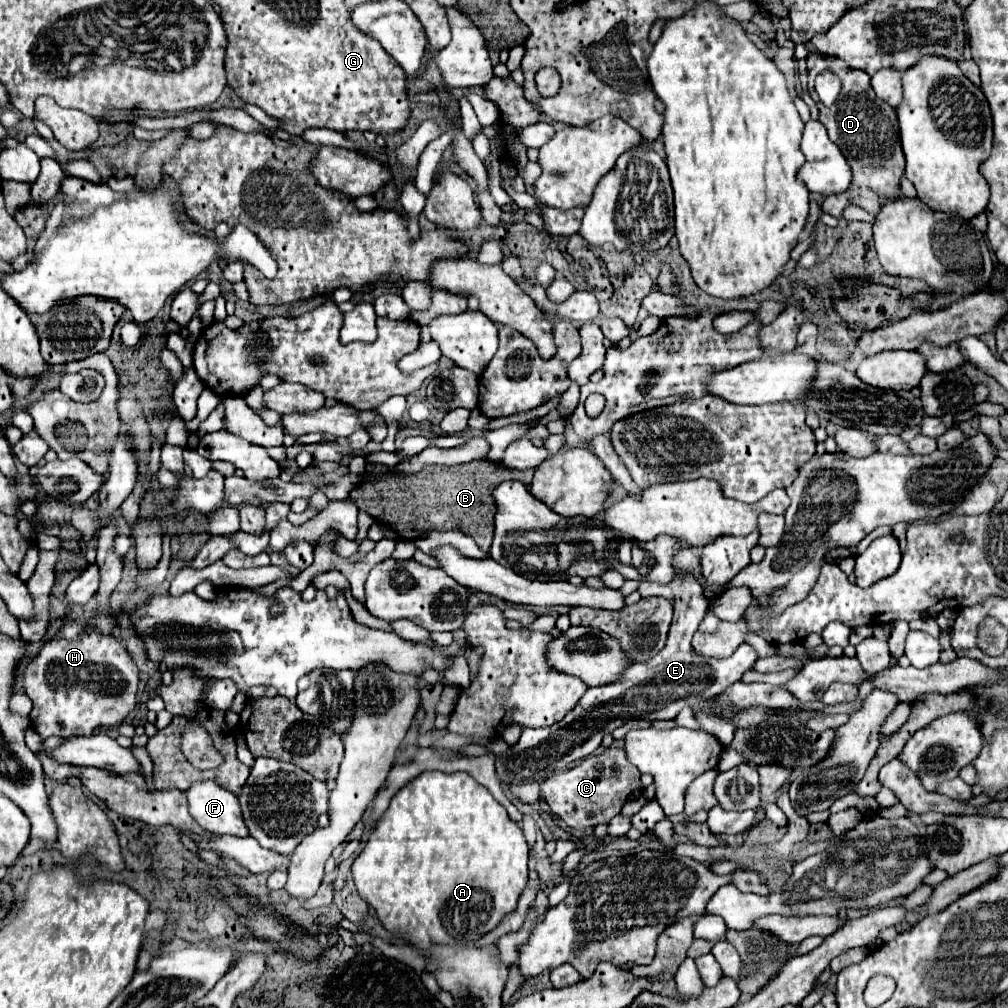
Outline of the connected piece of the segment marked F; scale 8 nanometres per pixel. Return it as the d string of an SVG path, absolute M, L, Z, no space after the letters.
M206 780L186 790L190 816L208 832L248 836L238 798L220 784Z

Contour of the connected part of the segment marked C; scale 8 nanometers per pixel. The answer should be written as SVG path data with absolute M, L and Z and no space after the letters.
M606 748L600 754L586 756L570 770L560 770L542 782L542 798L550 810L574 830L588 830L604 820L612 820L628 800L642 796L640 772L630 764L620 748Z

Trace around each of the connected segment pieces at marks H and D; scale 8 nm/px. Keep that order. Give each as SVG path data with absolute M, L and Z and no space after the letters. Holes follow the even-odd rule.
M72 622L26 664L22 684L34 702L30 722L40 738L90 736L102 726L118 726L136 708L138 666L114 636L100 636L88 624Z
M810 52L806 62L808 62L808 92L820 108L820 122L826 126L828 136L834 140L834 144L840 146L844 158L852 168L852 184L848 186L848 190L842 194L826 196L822 200L822 212L834 218L842 218L842 212L854 204L864 208L868 214L876 216L882 204L896 200L896 196L900 198L900 178L904 176L904 154L898 136L896 112L880 98L876 98L870 86L870 76L864 74L864 70L846 68L834 56L826 56L820 52ZM824 70L830 70L842 78L842 90L830 108L826 108L820 102L814 90L814 80Z

